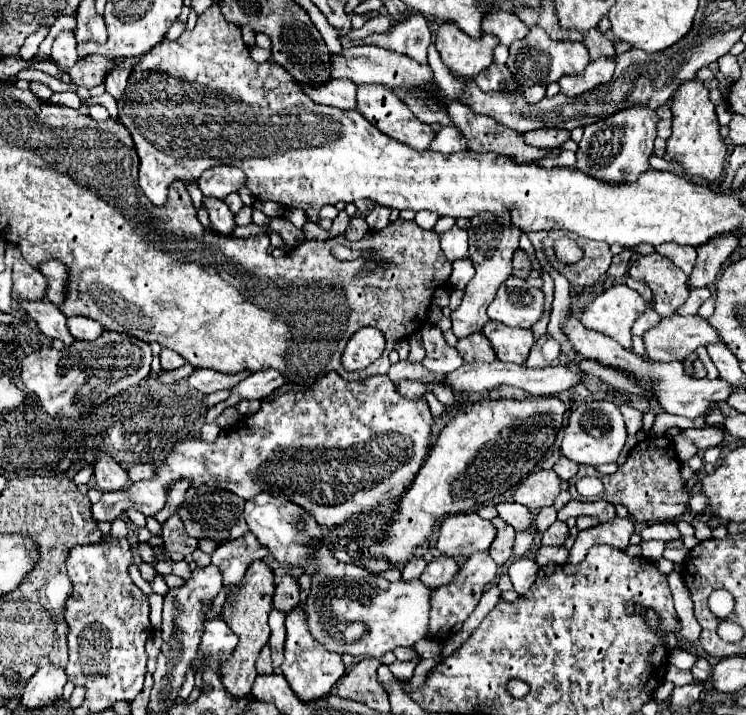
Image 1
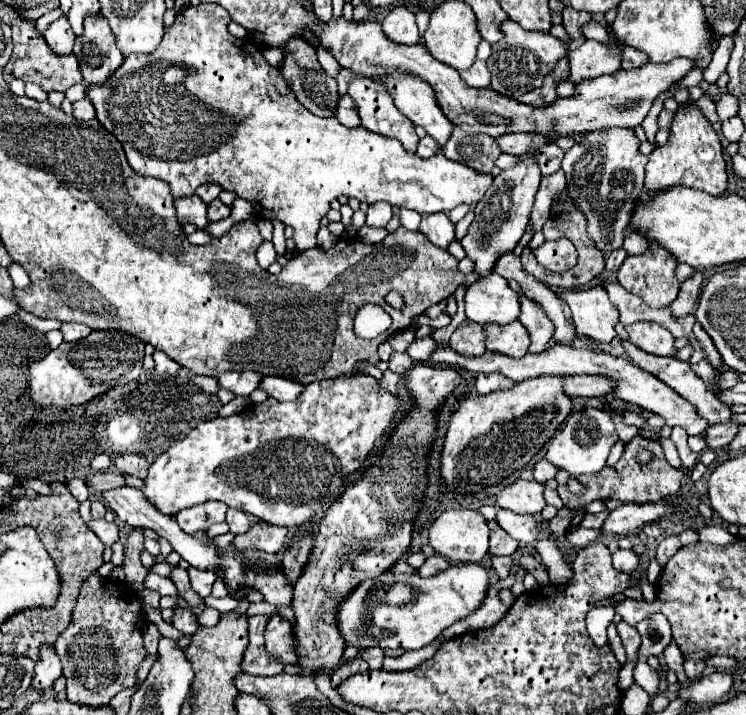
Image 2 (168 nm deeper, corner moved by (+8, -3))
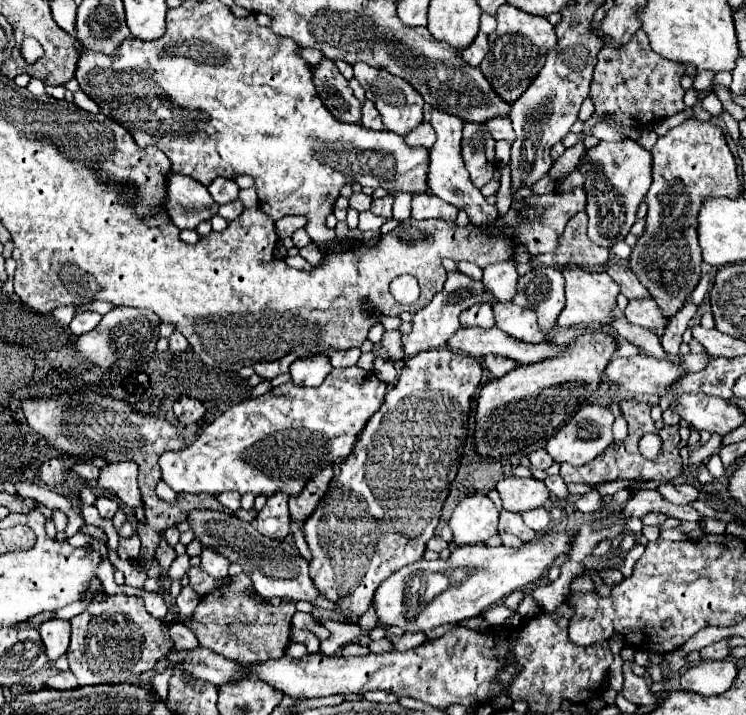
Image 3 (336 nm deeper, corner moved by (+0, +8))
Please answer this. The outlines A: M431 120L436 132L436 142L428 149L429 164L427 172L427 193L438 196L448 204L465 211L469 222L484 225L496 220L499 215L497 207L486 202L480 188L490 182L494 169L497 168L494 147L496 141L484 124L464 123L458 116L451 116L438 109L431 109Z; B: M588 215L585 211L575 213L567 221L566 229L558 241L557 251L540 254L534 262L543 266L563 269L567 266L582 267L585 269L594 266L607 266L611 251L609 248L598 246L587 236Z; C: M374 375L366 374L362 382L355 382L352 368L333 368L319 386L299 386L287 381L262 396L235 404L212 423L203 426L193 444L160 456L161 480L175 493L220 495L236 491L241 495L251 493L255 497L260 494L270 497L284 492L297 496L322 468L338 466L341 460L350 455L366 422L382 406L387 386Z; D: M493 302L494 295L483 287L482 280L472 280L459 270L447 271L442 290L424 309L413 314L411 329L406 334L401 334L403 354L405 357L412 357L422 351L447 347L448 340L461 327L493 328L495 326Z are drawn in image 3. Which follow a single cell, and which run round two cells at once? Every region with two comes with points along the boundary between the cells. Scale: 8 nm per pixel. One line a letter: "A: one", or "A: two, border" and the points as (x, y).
A: two, border (464, 123), (460, 140), (460, 152), (469, 179), (479, 189)
B: one
C: one
D: two, border (491, 303), (480, 302), (467, 307), (458, 316), (461, 326)

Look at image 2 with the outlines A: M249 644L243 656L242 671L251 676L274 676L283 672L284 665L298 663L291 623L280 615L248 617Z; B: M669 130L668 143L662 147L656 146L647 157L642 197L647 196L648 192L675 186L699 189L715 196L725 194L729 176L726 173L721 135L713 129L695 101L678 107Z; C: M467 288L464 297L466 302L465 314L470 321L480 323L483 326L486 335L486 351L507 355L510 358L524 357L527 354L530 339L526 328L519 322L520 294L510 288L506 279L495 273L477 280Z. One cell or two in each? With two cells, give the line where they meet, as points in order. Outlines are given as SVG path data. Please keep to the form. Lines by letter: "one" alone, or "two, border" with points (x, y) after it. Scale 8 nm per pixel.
A: two, border (269, 617), (263, 633), (264, 647), (283, 665)
B: one
C: two, border (518, 321), (514, 320), (506, 324), (488, 322), (483, 326)

